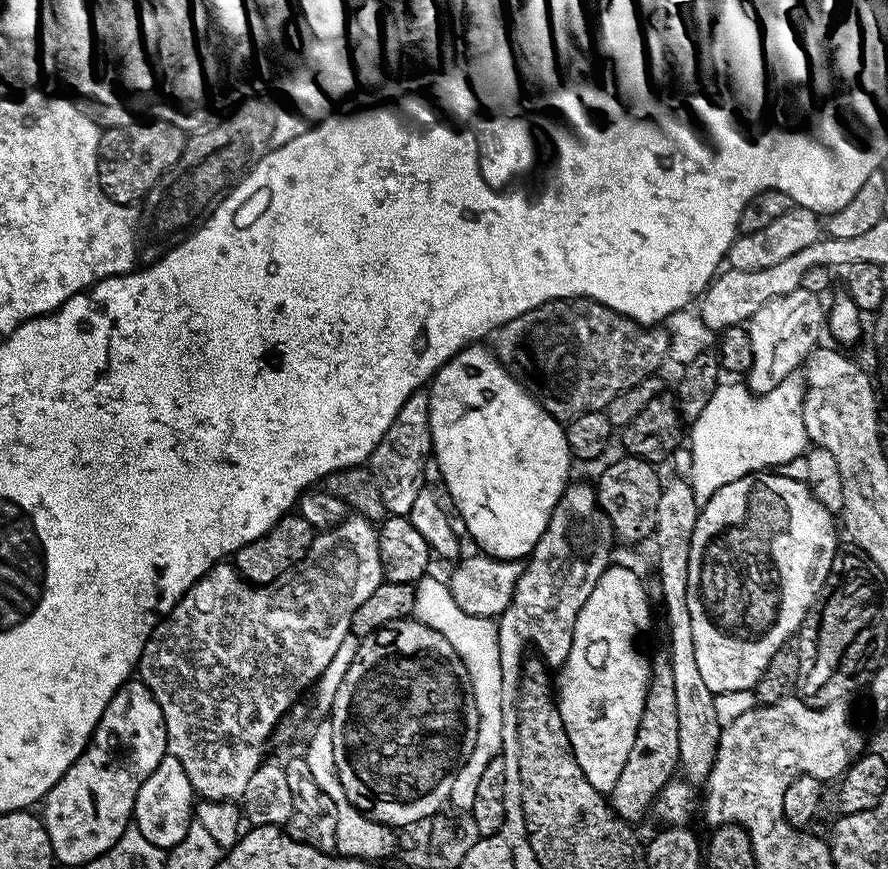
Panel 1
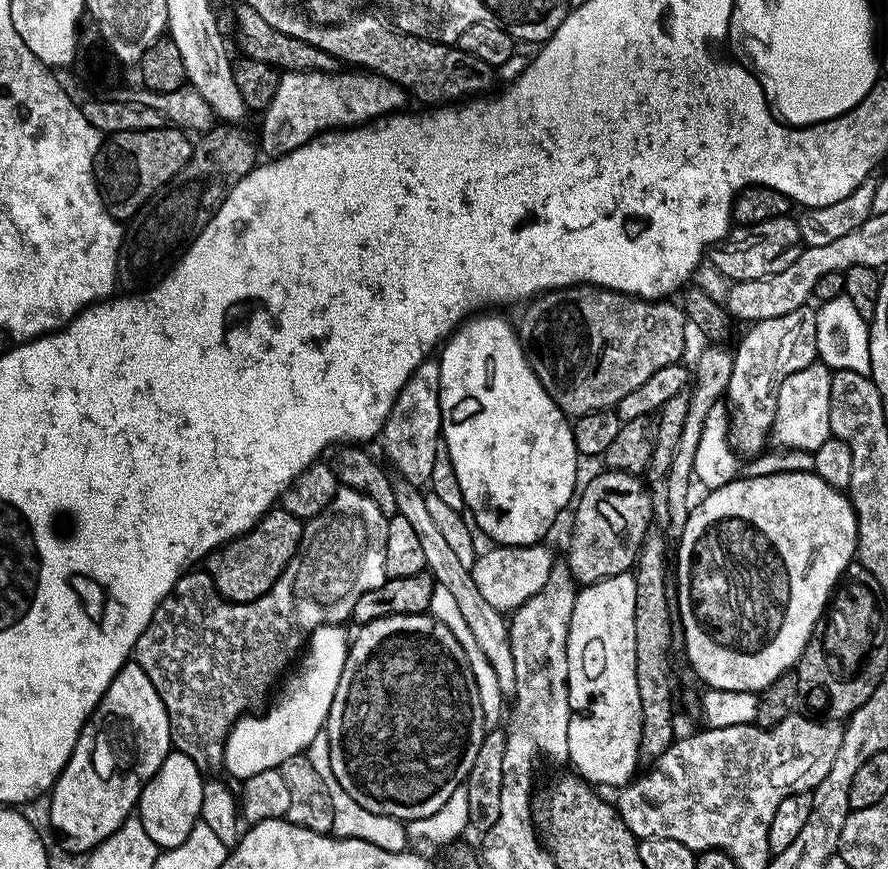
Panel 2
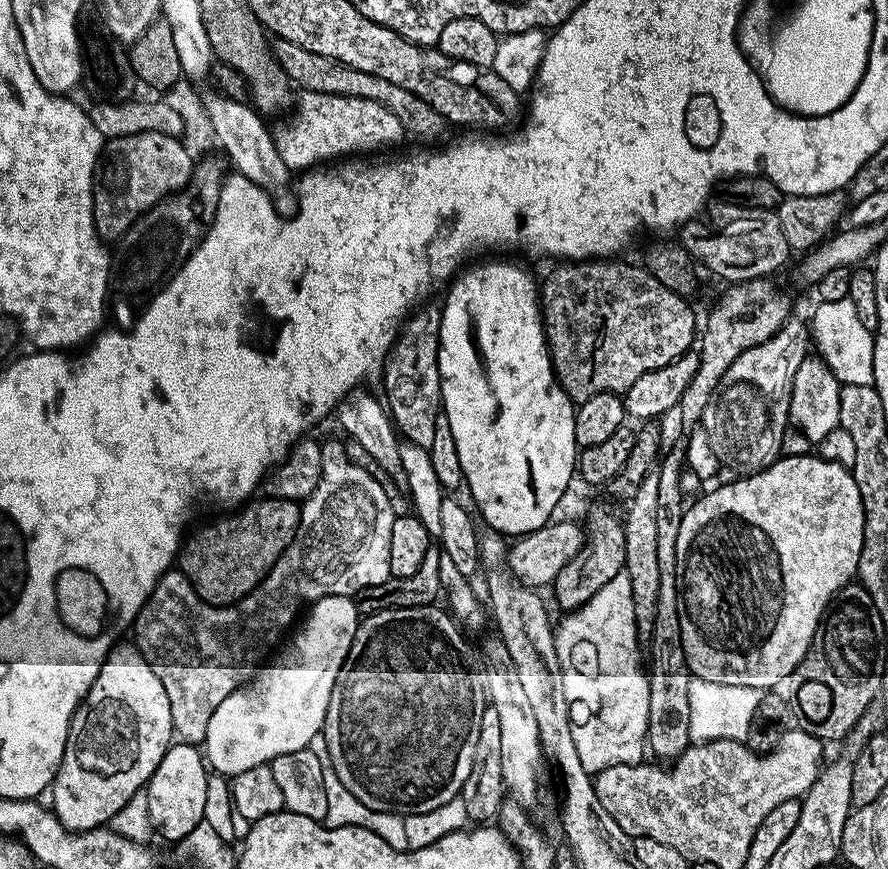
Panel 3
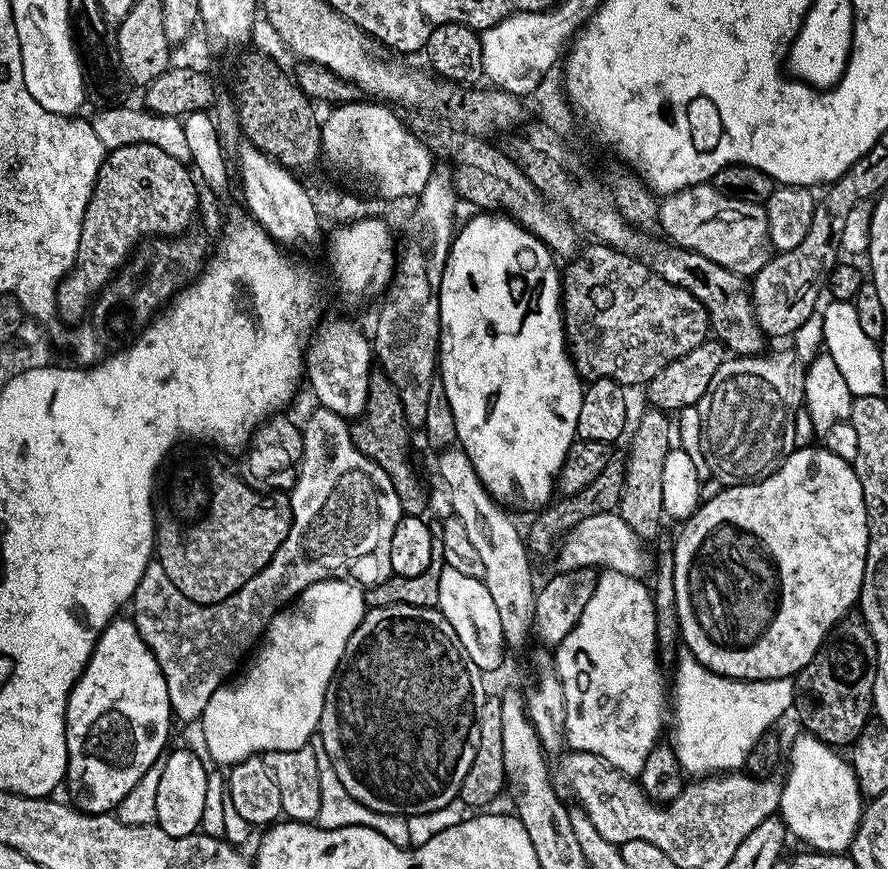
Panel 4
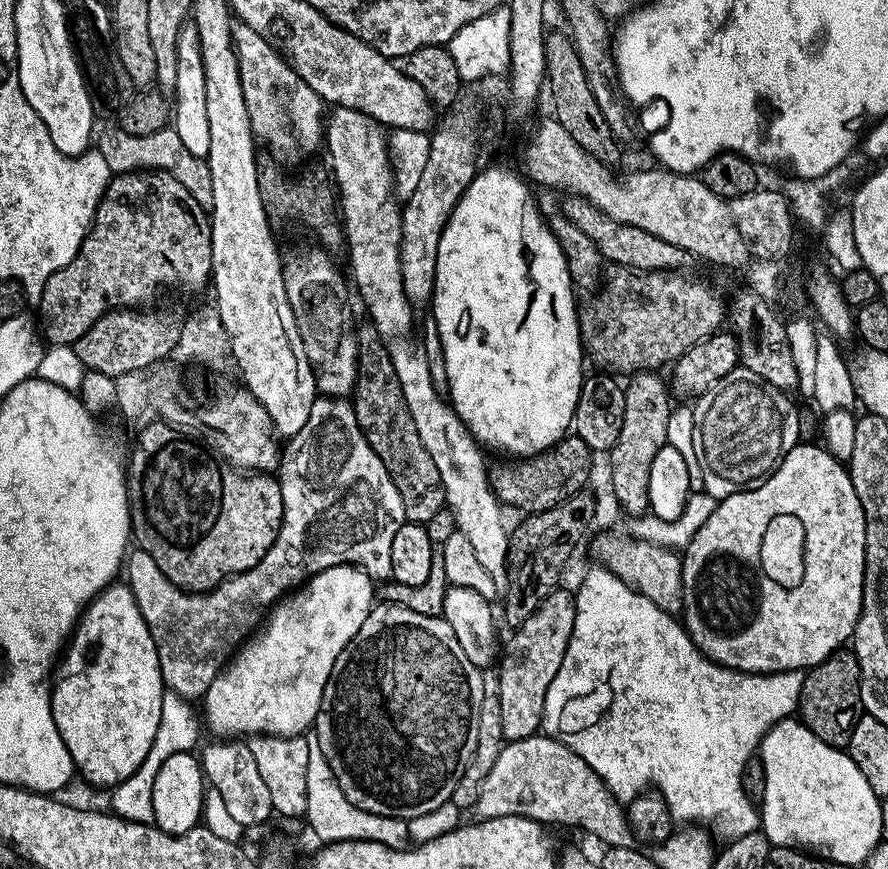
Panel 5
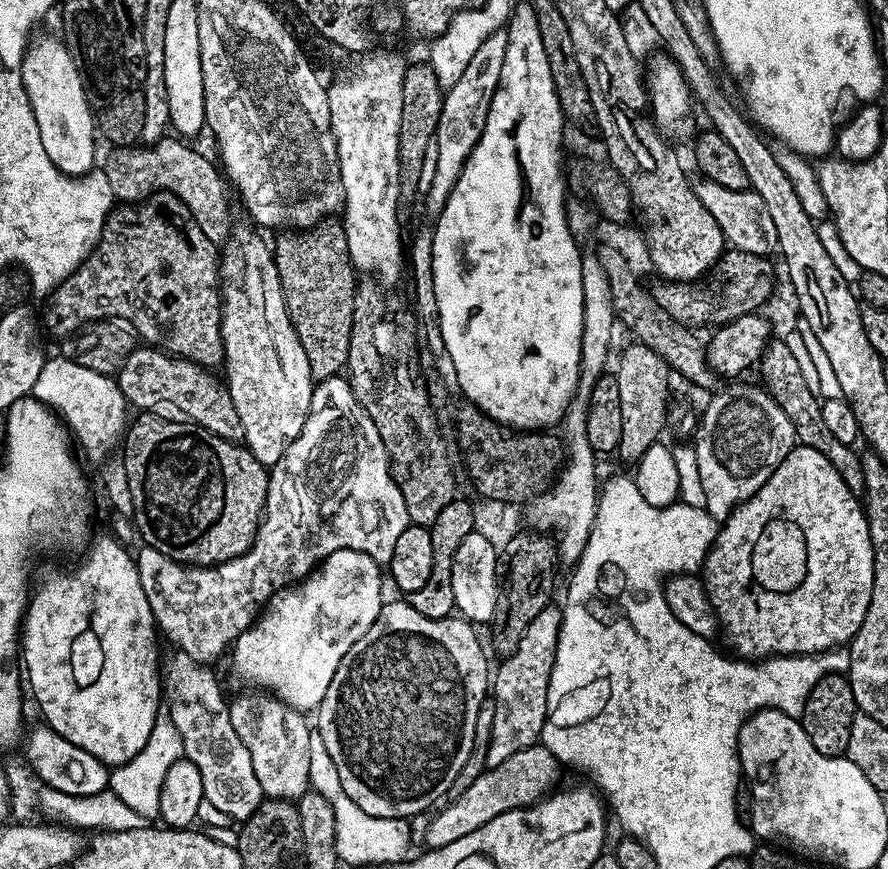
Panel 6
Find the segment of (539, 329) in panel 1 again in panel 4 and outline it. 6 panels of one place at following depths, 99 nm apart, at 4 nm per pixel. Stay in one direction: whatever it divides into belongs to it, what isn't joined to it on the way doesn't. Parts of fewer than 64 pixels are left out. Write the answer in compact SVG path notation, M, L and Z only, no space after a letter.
M592 242L589 245L575 260L567 261L560 285L564 338L568 341L572 365L581 378L588 382L610 378L625 386L644 386L650 378L654 378L654 374L658 374L658 370L662 370L662 366L670 366L670 362L690 354L694 346L709 339L708 315L694 294L676 288L666 282L666 278L658 278L658 274L654 274L643 259L627 256L605 244Z

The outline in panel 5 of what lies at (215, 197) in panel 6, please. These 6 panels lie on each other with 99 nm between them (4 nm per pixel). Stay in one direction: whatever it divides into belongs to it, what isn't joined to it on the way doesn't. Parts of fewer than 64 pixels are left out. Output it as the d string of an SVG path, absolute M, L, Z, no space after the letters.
M112 126L98 134L98 151L105 159L111 173L134 172L139 170L155 170L170 173L178 182L190 190L194 200L205 208L211 207L213 190L211 189L210 168L205 159L196 157L186 150L175 127L169 126L154 134L130 135L118 126Z

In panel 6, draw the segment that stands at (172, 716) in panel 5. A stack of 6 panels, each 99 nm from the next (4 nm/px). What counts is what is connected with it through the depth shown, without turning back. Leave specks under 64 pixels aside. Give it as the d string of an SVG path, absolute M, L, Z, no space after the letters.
M161 714L154 722L154 730L150 730L146 746L142 746L142 750L138 750L138 754L134 754L130 762L115 765L111 769L108 788L118 794L118 798L122 798L126 806L130 806L130 810L142 814L145 822L155 821L160 815L162 782L166 782L166 770L170 770L170 766L174 766L174 762L178 762L183 756L184 743L179 728L172 721L171 715Z

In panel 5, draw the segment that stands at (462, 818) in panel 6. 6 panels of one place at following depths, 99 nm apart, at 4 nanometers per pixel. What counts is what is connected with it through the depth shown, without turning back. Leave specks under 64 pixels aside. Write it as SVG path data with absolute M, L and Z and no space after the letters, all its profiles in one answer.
M543 734L505 743L502 754L498 754L498 762L494 762L490 774L486 774L486 782L482 782L475 812L477 821L525 816L539 820L545 826L573 824L576 828L593 832L601 840L601 845L613 848L631 841L632 836L625 805L613 796L602 778L598 778L592 767L565 744Z

